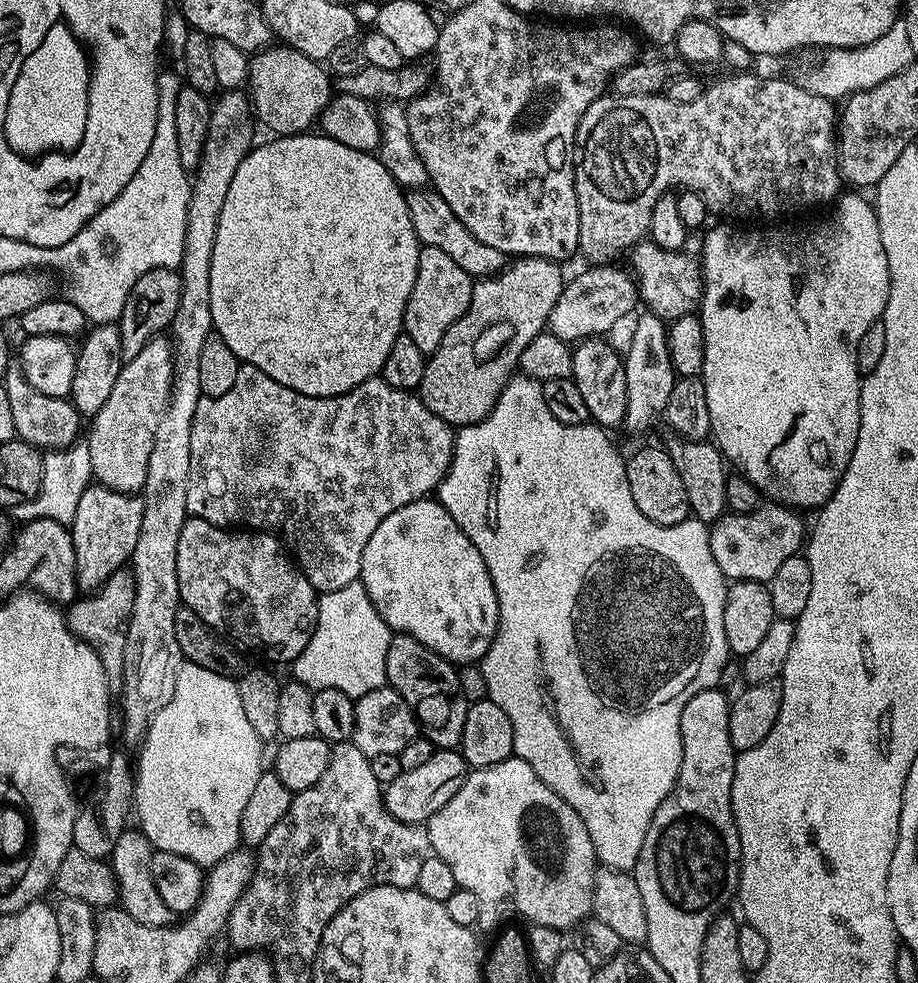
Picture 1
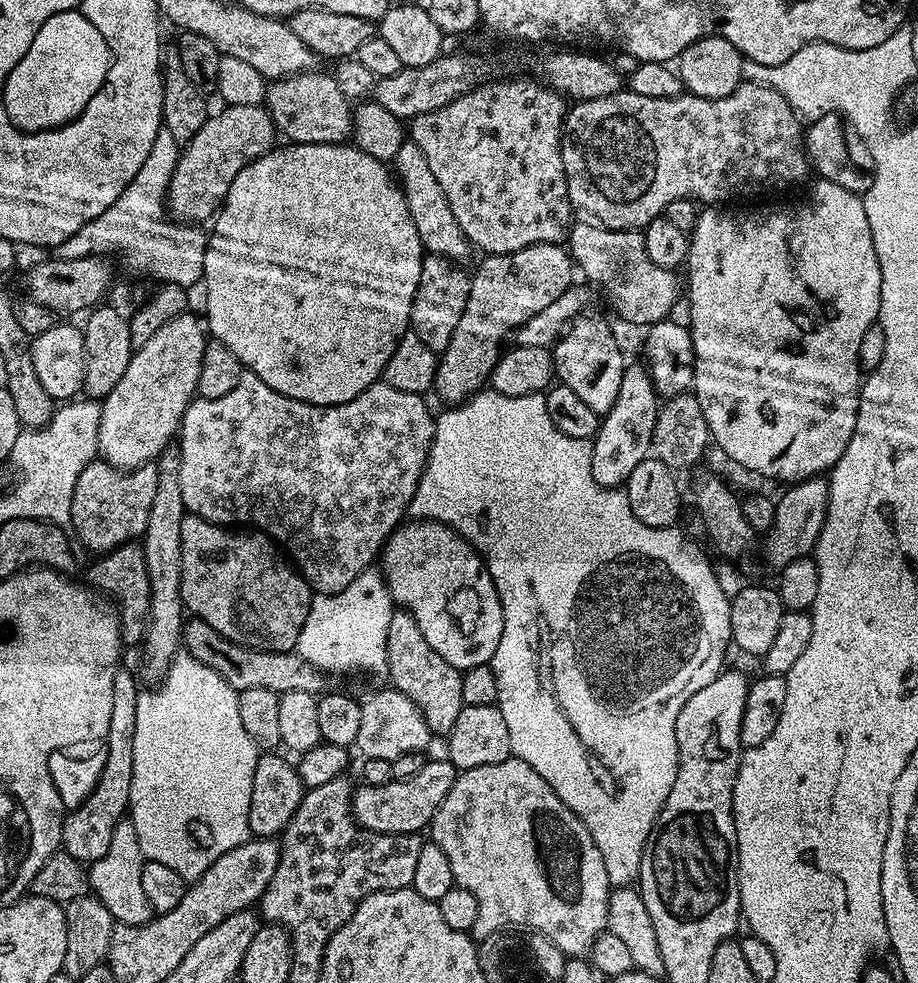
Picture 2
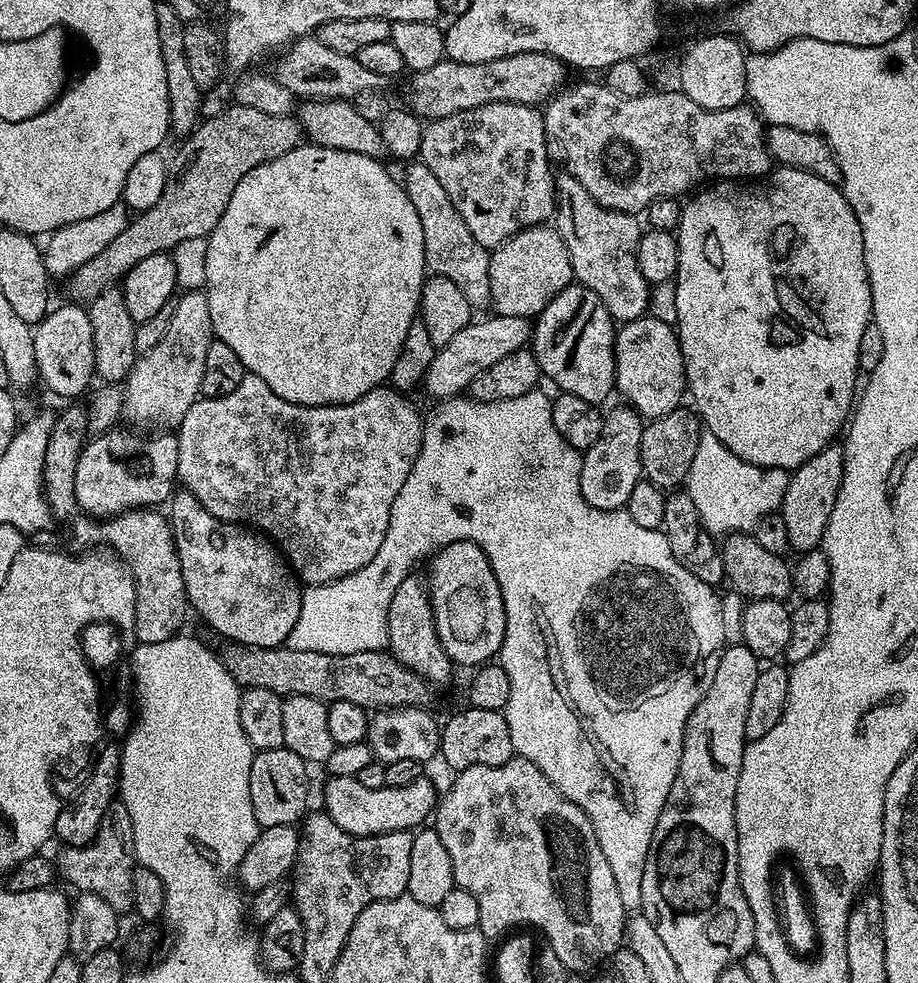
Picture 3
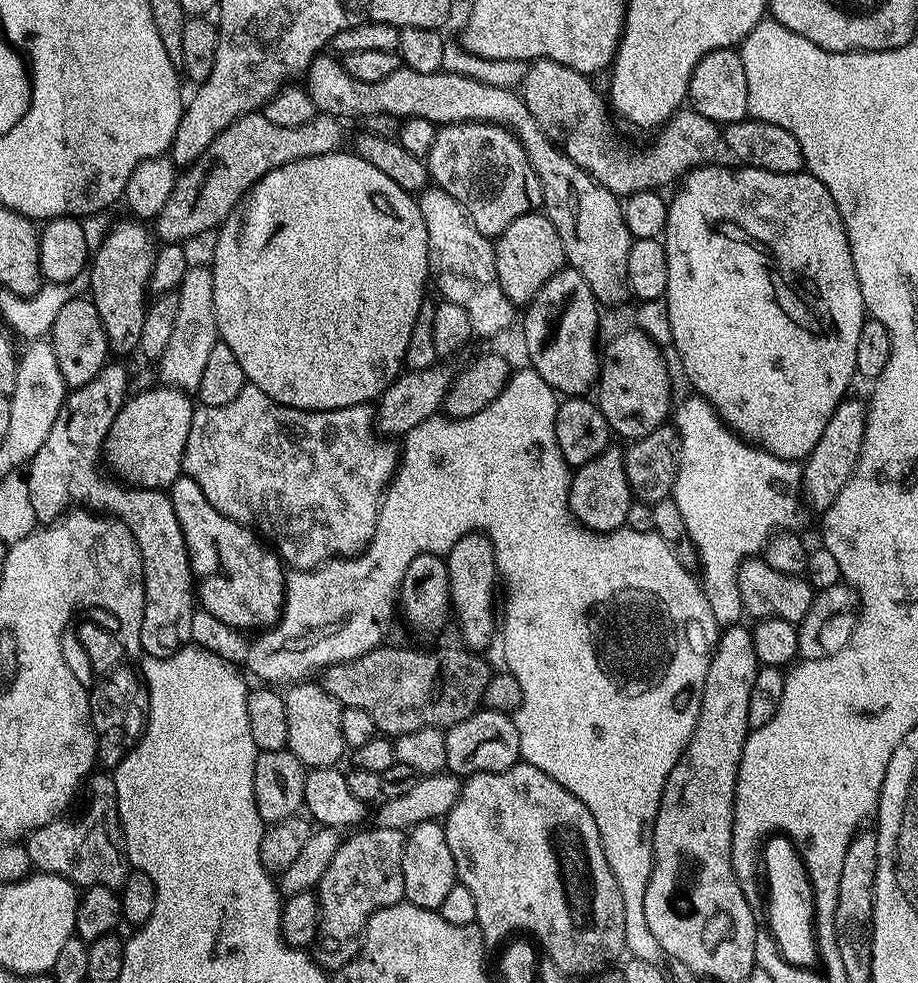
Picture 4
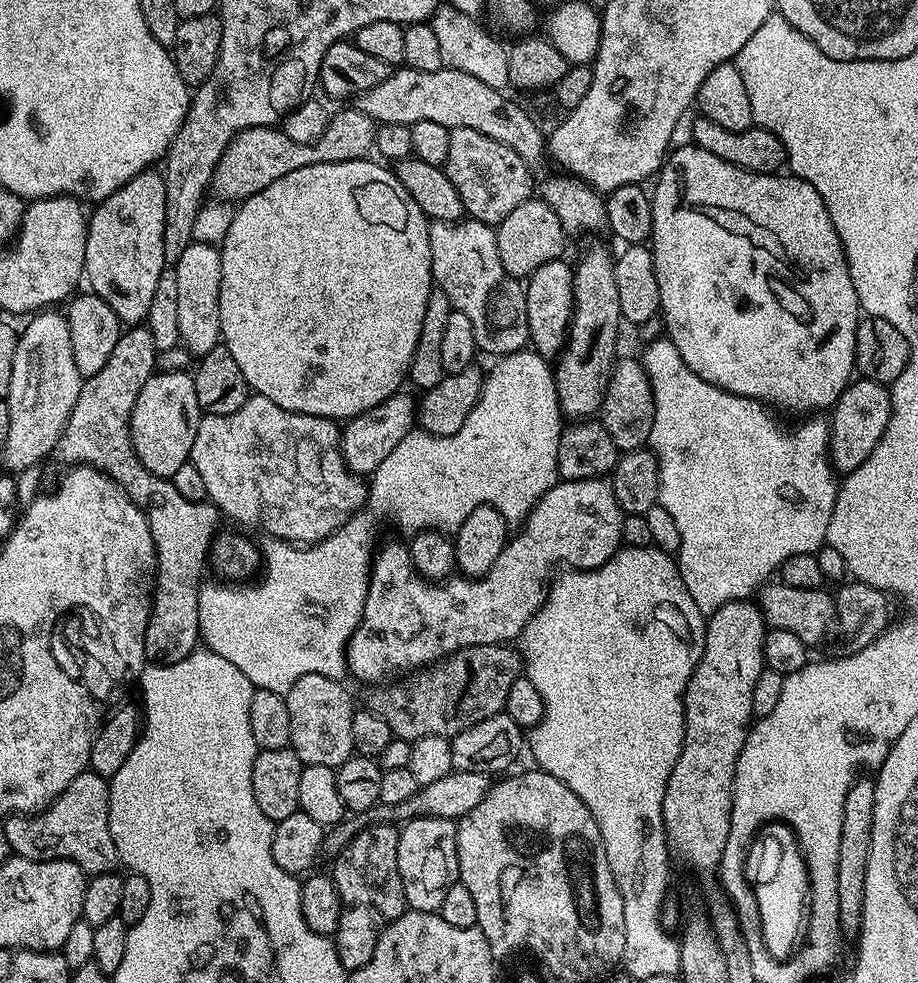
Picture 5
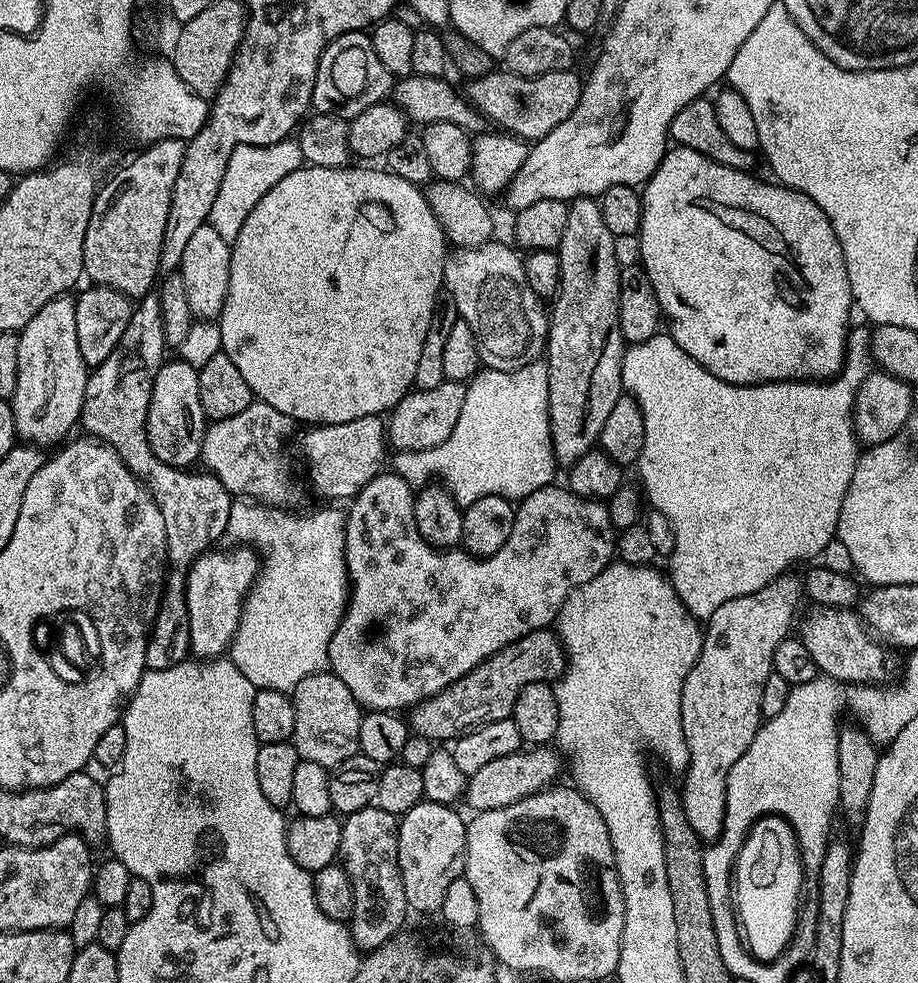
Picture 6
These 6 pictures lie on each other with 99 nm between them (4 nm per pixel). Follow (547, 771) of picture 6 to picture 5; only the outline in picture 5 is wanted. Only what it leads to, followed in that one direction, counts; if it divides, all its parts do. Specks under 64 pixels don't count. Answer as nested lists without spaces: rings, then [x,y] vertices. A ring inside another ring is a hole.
[[[453,770],[446,774],[446,778],[438,778],[438,782],[422,784],[420,789],[406,802],[394,802],[393,804],[375,804],[370,810],[357,812],[355,814],[345,815],[344,819],[331,825],[324,834],[323,855],[329,858],[339,856],[343,848],[349,844],[355,836],[362,830],[366,830],[372,824],[391,824],[399,825],[401,822],[413,820],[413,818],[422,818],[423,816],[433,816],[434,818],[446,818],[447,820],[459,821],[460,817],[470,814],[482,798],[486,798],[490,780],[482,772],[457,772]],[[400,820],[400,821],[399,821]]]

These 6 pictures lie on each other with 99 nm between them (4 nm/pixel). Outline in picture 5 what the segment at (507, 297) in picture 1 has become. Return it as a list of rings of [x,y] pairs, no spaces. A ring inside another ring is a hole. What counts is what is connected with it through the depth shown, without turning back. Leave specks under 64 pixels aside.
[[[533,198],[522,202],[502,222],[495,225],[498,242],[498,258],[502,258],[502,266],[508,276],[527,278],[538,270],[538,266],[546,266],[546,262],[561,259],[564,253],[566,233],[562,222],[558,222],[558,214],[550,210],[550,206],[542,198]]]

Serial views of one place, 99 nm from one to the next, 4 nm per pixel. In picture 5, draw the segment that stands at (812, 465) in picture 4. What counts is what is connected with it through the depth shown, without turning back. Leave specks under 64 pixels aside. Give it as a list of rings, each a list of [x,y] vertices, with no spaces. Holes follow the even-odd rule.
[[[856,378],[848,383],[846,390],[842,390],[842,394],[830,409],[828,454],[837,473],[847,474],[858,470],[858,466],[862,466],[862,462],[870,458],[882,434],[886,434],[891,413],[892,394],[885,385],[863,378]]]

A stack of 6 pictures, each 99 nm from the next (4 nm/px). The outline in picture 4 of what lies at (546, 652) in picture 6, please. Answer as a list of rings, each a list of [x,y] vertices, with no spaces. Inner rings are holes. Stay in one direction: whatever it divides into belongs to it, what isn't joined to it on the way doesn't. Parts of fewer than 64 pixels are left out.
[[[381,646],[353,660],[338,662],[323,669],[322,686],[341,705],[354,710],[366,710],[374,718],[377,729],[389,738],[405,736],[414,730],[438,728],[447,730],[458,722],[470,718],[483,705],[486,686],[493,669],[483,660],[481,653],[463,646],[440,648],[437,652],[419,652],[416,648],[388,648]]]

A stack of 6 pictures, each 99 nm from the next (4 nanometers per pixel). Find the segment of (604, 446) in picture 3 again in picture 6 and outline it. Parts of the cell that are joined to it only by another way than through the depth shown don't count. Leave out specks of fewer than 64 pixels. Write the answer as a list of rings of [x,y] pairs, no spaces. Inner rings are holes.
[[[391,470],[381,471],[380,475],[374,477],[368,483],[357,496],[352,497],[350,503],[347,505],[348,517],[342,520],[342,527],[344,530],[344,557],[346,558],[346,566],[348,567],[348,583],[350,585],[350,591],[348,594],[348,605],[344,611],[344,617],[342,622],[338,622],[338,630],[334,630],[334,638],[330,638],[330,646],[328,647],[328,668],[338,678],[342,678],[344,685],[350,689],[350,694],[354,694],[354,698],[359,702],[361,709],[369,712],[395,712],[397,714],[403,713],[405,710],[411,710],[416,705],[421,704],[423,700],[429,700],[431,696],[436,696],[442,690],[446,690],[446,686],[450,686],[454,682],[458,682],[458,678],[462,678],[470,670],[474,670],[474,666],[478,666],[486,658],[490,658],[494,653],[500,652],[506,646],[510,646],[510,642],[520,640],[526,634],[530,634],[534,630],[539,628],[549,627],[555,621],[557,614],[560,612],[560,607],[566,602],[566,598],[575,590],[578,586],[582,586],[586,582],[590,582],[598,574],[602,574],[602,570],[608,567],[609,564],[613,563],[614,553],[616,552],[616,537],[618,535],[618,529],[610,522],[610,514],[608,513],[607,503],[599,500],[591,500],[590,498],[582,498],[578,494],[571,492],[566,486],[560,486],[556,488],[555,483],[550,483],[545,488],[539,488],[534,490],[534,494],[530,494],[527,498],[519,501],[515,505],[516,517],[514,518],[514,530],[510,530],[510,538],[506,538],[506,542],[502,542],[502,550],[498,550],[492,556],[471,556],[469,552],[463,550],[445,550],[442,548],[436,548],[433,544],[428,544],[422,538],[422,534],[418,534],[416,529],[416,523],[414,522],[414,506],[416,501],[414,499],[414,488],[413,485],[407,484],[401,476],[396,475]]]

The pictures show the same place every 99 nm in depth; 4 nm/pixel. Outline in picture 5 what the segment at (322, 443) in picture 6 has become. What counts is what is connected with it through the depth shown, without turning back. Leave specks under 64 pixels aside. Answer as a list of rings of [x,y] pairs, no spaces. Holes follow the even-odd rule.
[[[407,391],[395,392],[386,402],[358,414],[354,419],[343,425],[340,437],[340,452],[344,455],[344,465],[349,472],[357,474],[371,474],[382,466],[382,462],[406,438],[408,432],[413,431],[418,420],[418,400],[414,395],[407,396]]]

